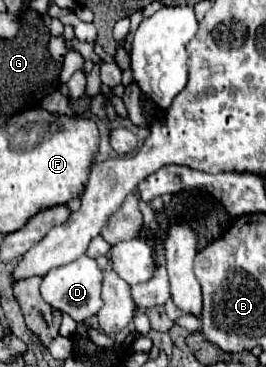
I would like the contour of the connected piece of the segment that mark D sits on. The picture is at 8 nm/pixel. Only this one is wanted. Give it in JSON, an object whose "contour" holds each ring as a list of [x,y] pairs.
{"contour":[[[81,256],[75,262],[69,262],[65,266],[53,268],[43,276],[41,284],[41,296],[47,300],[53,308],[59,308],[61,312],[69,314],[75,322],[85,322],[101,308],[101,270],[97,262],[89,256]]]}

